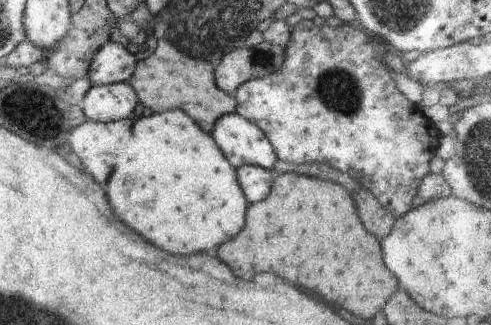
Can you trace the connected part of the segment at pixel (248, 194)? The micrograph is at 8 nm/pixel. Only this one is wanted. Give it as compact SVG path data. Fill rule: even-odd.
M242 165L236 169L237 180L249 204L264 200L273 186L276 174L260 166Z

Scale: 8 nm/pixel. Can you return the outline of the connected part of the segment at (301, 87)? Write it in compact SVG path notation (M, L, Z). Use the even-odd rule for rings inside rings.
M346 23L335 28L326 24L313 26L310 30L298 25L292 29L292 40L285 50L286 58L280 70L264 78L248 80L236 90L235 114L262 130L279 160L302 165L328 158L342 172L360 170L364 184L370 184L364 188L368 188L392 216L398 218L409 212L418 202L418 186L428 174L428 162L437 154L442 134L434 123L428 122L418 106L410 104L398 92L388 65L388 46L357 23Z

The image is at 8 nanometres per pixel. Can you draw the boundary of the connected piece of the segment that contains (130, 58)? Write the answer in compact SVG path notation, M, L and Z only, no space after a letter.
M109 41L96 52L87 78L92 86L129 83L136 66L137 61L132 48L124 48L116 42Z

